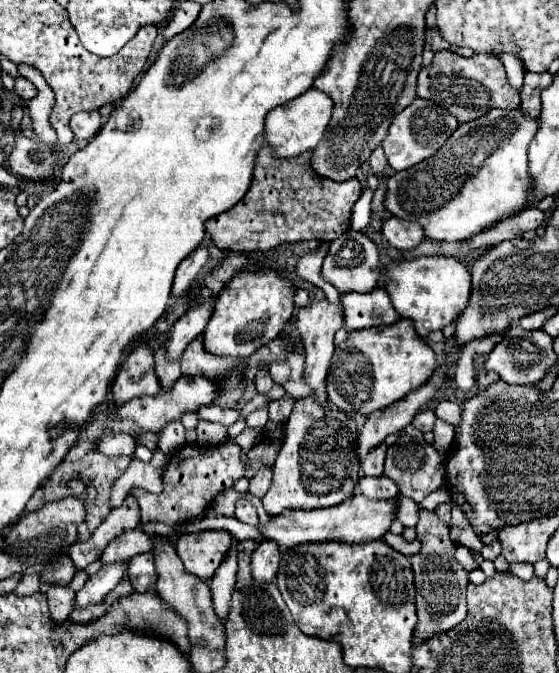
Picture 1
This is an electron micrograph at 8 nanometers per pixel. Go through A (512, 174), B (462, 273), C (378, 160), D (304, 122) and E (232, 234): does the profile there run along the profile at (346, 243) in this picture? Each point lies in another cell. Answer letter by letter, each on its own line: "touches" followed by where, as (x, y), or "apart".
A: apart
B: touches (382, 273)
C: apart
D: apart
E: touches (339, 237)

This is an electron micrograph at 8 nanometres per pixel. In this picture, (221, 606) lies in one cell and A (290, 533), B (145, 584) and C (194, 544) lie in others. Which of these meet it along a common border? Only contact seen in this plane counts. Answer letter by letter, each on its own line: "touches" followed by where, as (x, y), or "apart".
A: apart
B: apart
C: touches (222, 562)

